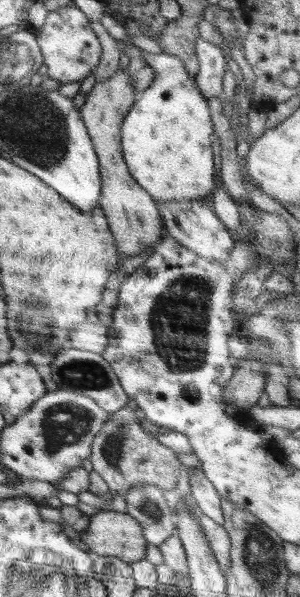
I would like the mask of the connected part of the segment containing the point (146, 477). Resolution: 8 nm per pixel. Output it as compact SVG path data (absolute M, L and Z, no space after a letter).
M123 407L115 413L111 413L110 419L103 424L101 432L97 434L91 444L90 459L95 473L98 473L113 493L113 503L107 507L120 513L126 512L126 493L133 484L151 484L160 487L164 491L173 489L177 485L177 479L181 473L181 462L177 459L175 452L169 447L162 445L155 437L151 436L141 427L141 415L129 407Z

